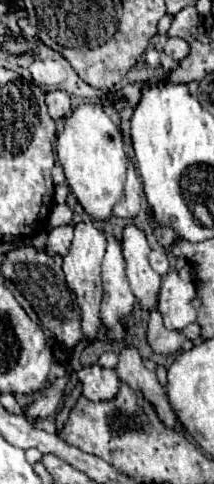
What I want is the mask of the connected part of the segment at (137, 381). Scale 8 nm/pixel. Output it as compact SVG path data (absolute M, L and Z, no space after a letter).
M127 344L121 348L119 364L115 370L117 370L117 376L121 382L127 382L133 390L145 392L145 396L149 396L149 402L157 408L157 414L161 416L161 420L165 420L165 424L179 430L177 416L173 414L173 410L167 402L165 388L157 382L157 376L145 368L143 358L133 344Z

